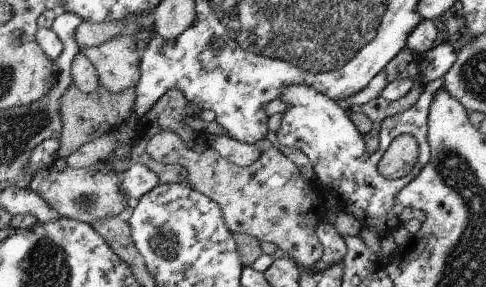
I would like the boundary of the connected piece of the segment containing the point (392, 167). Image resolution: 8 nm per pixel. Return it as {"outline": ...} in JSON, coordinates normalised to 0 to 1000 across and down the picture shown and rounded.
{"outline":[[[825,460],[790,530],[790,544],[776,578],[778,599],[790,620],[827,620],[835,606],[844,606],[844,592],[852,585],[860,530],[856,481]]]}

